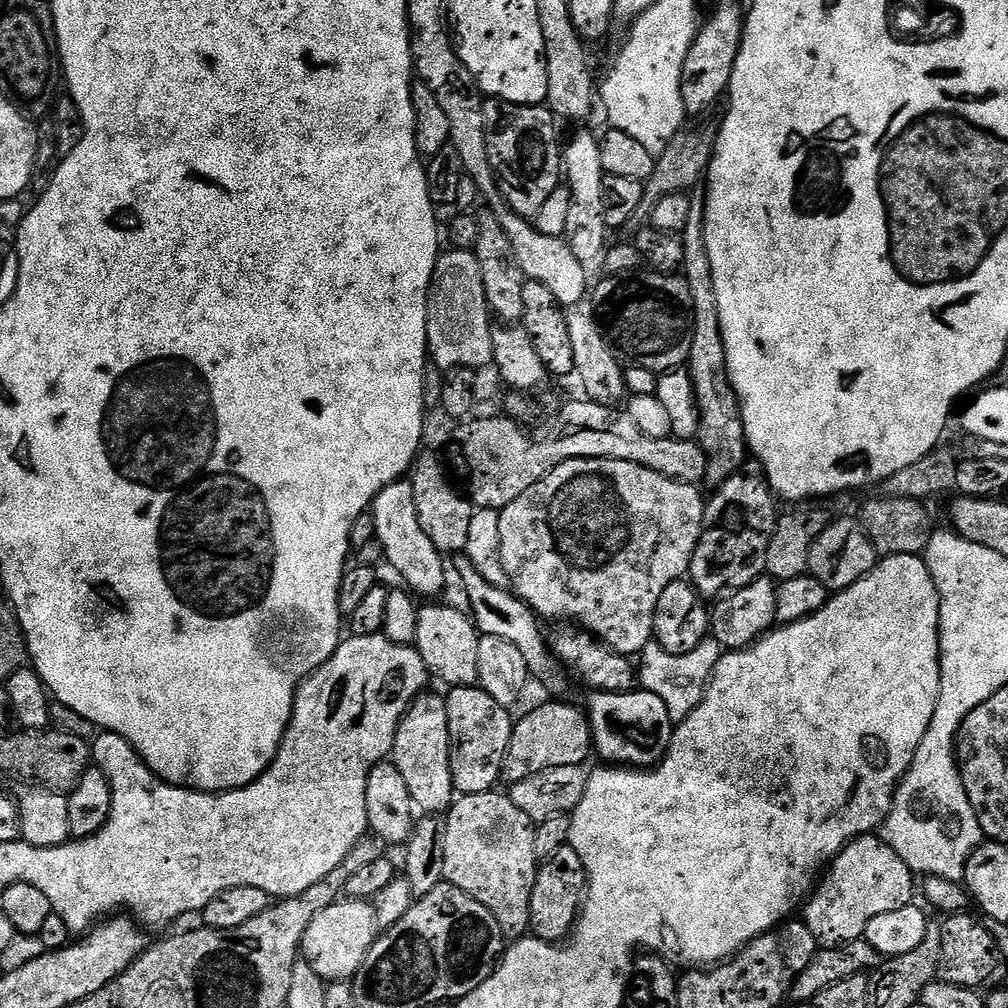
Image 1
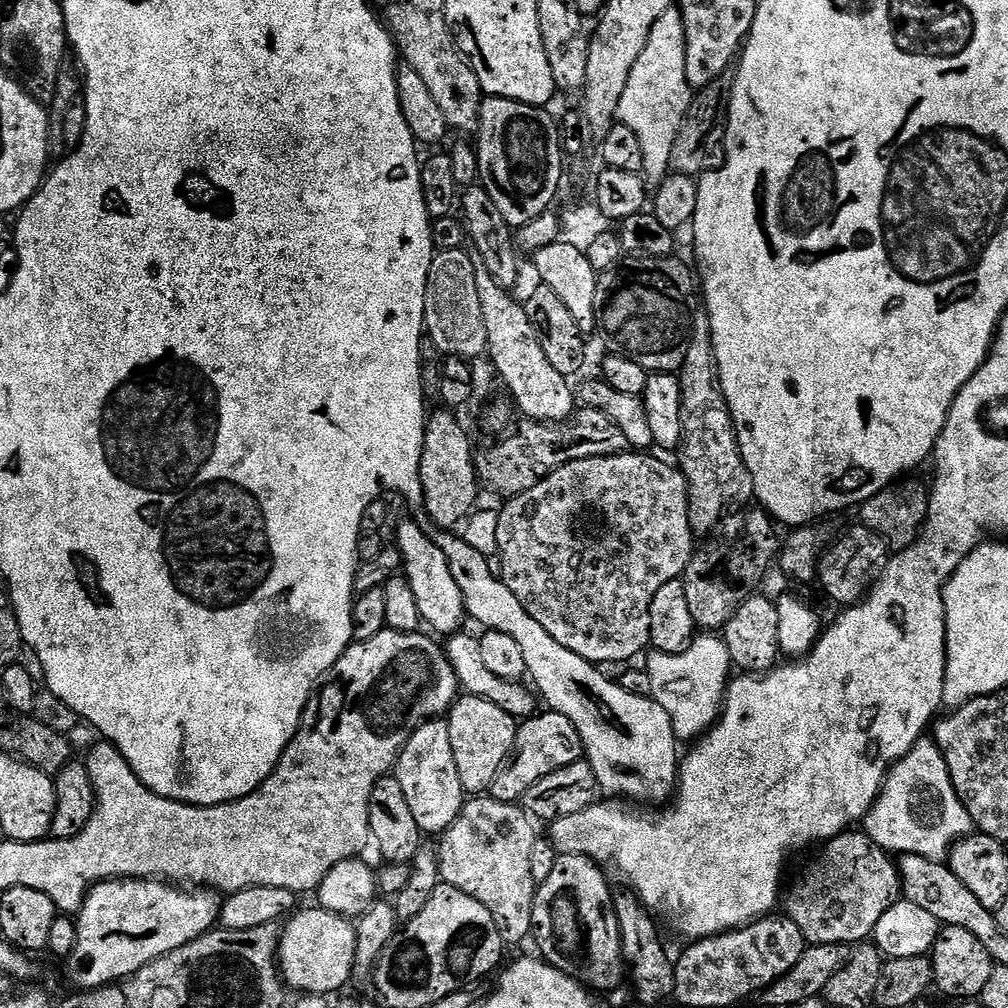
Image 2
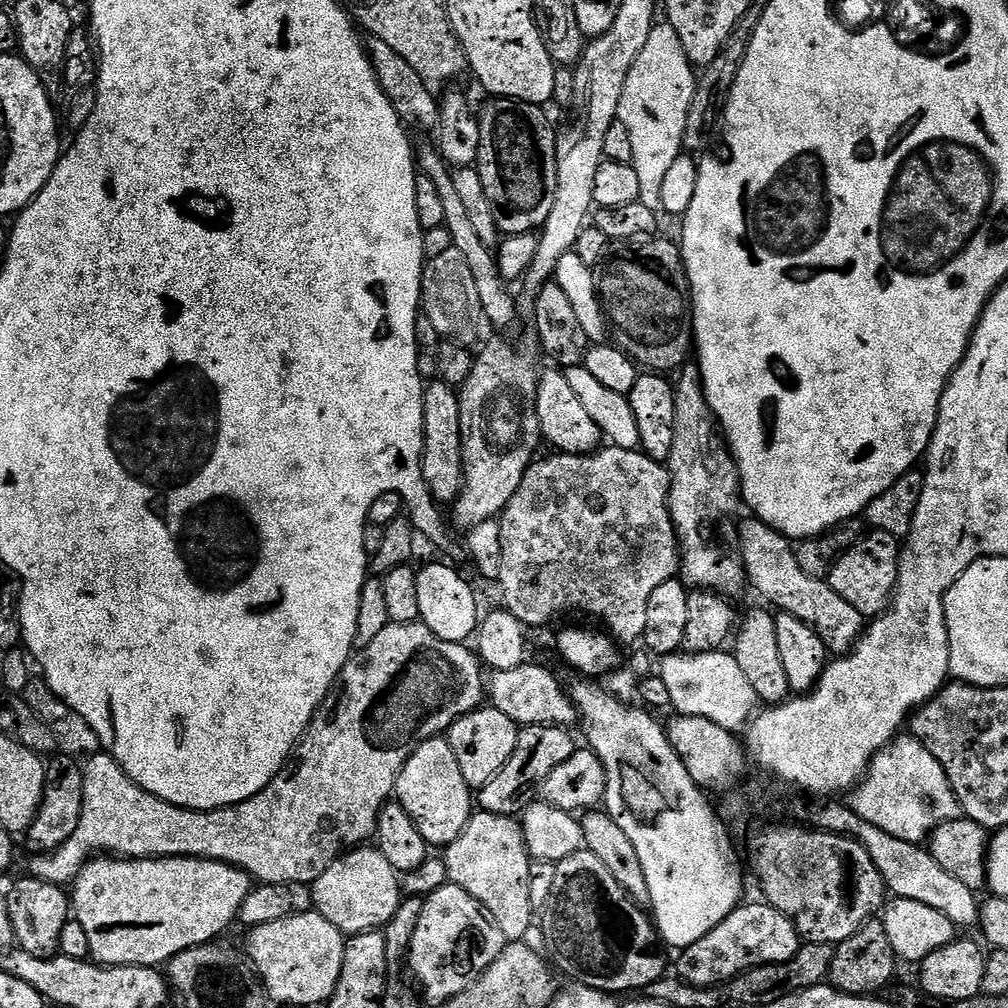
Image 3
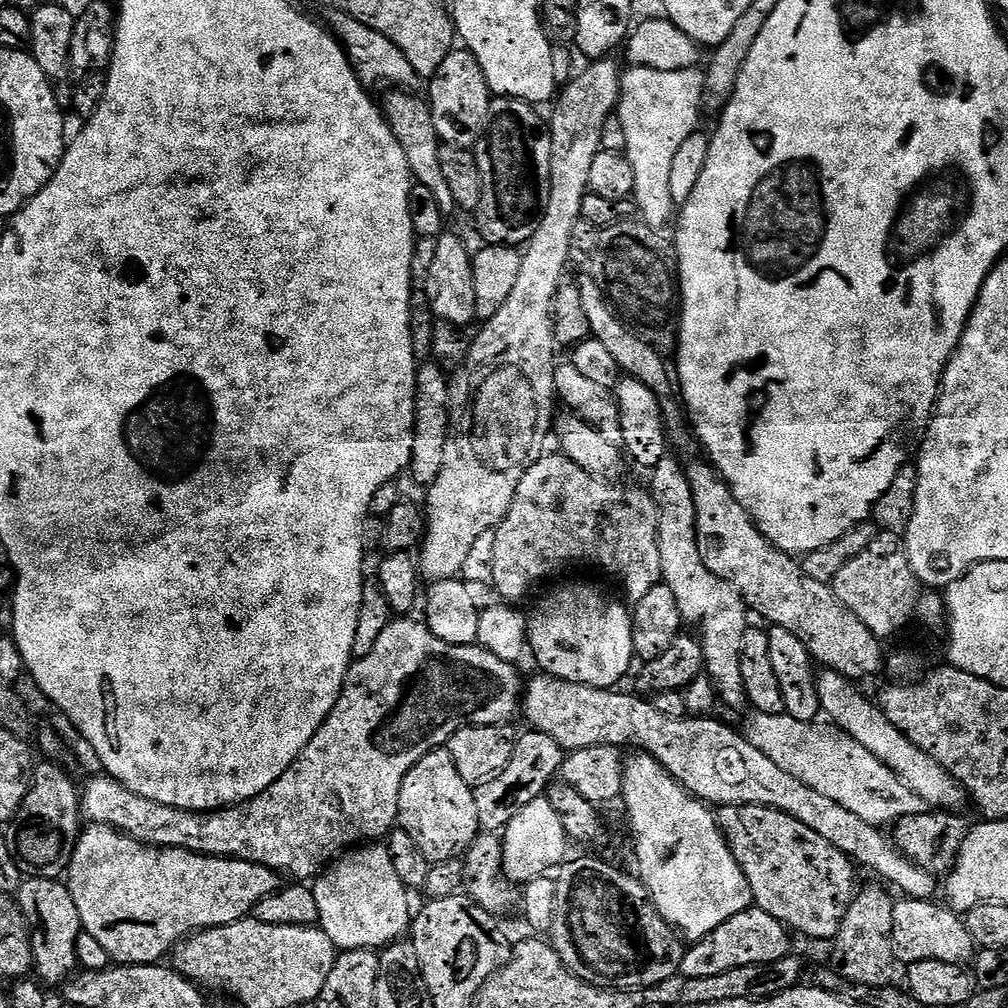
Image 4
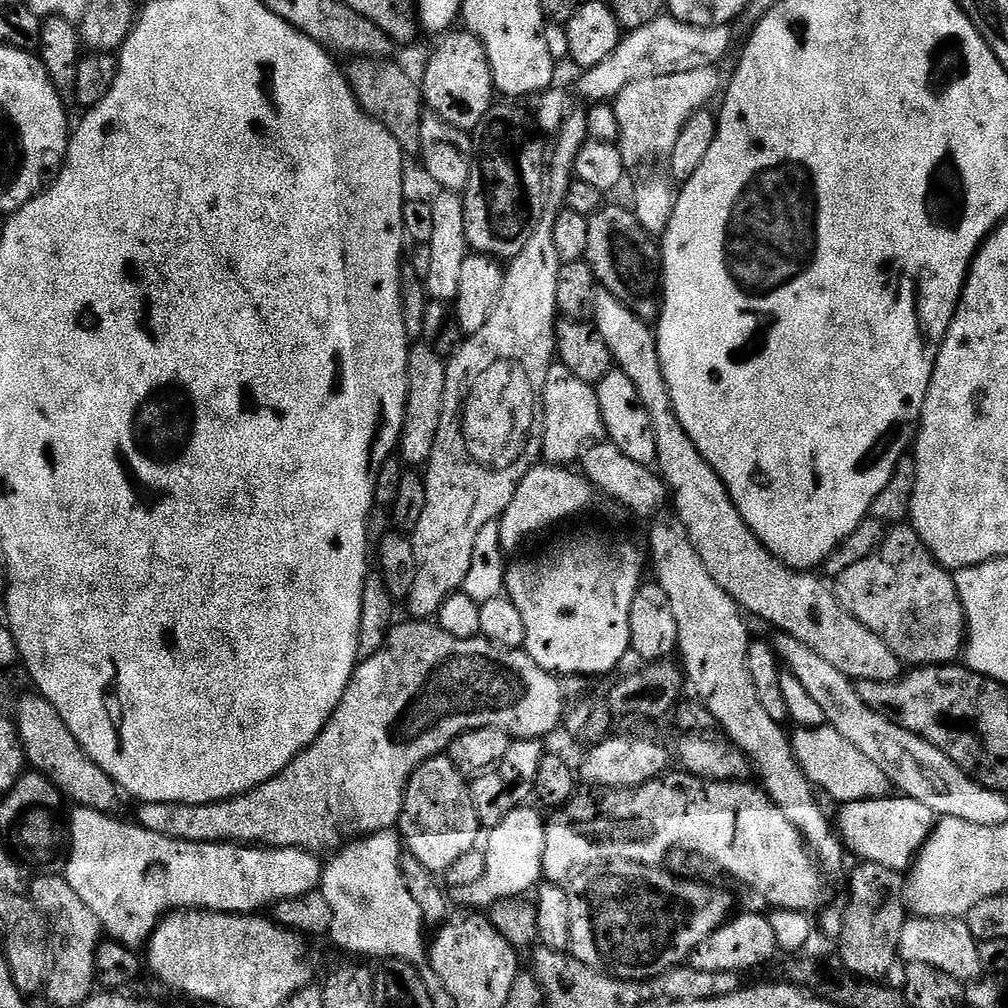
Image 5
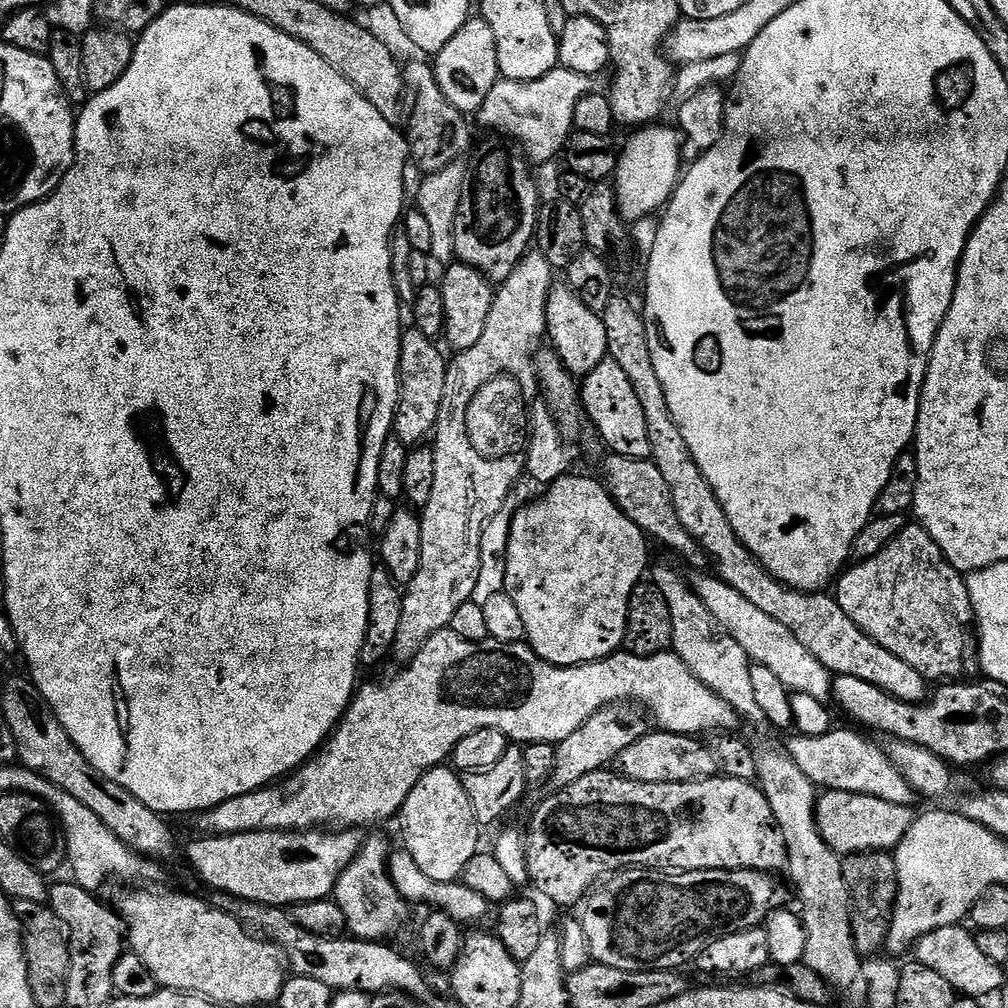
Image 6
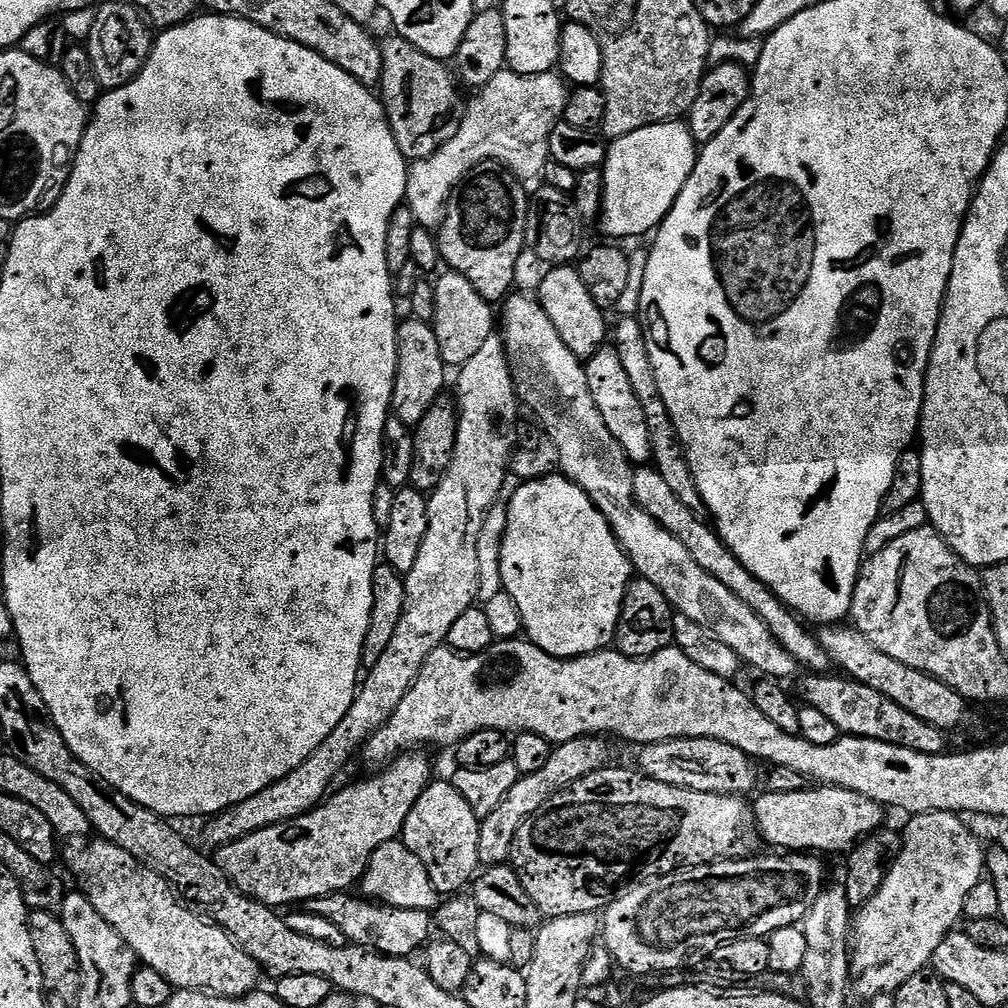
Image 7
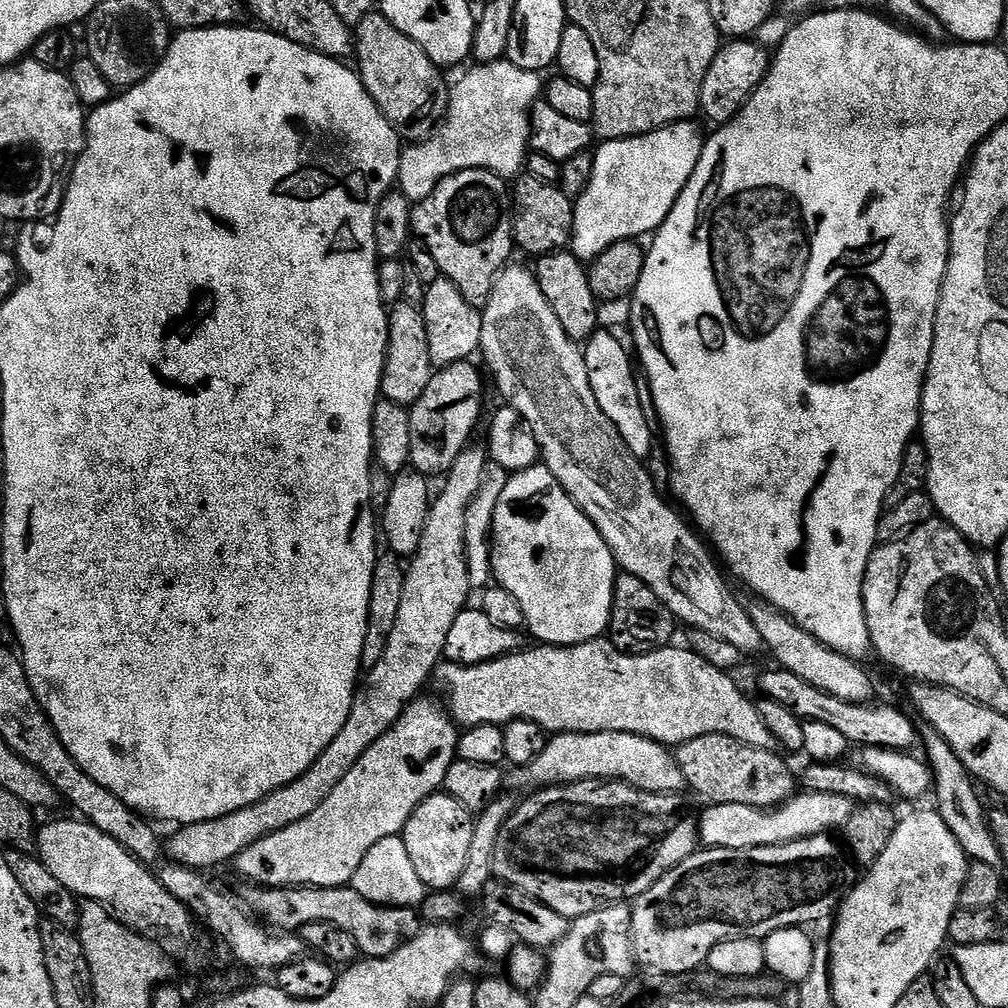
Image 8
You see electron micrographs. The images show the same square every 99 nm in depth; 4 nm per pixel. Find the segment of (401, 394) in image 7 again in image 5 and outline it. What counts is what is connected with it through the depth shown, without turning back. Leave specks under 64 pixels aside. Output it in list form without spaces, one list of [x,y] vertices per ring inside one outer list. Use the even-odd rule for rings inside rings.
[[[416,342],[408,350],[408,397],[404,407],[404,425],[400,431],[398,456],[405,465],[427,465],[432,456],[434,442],[438,438],[438,426],[442,418],[442,406],[446,394],[445,357],[427,342]]]

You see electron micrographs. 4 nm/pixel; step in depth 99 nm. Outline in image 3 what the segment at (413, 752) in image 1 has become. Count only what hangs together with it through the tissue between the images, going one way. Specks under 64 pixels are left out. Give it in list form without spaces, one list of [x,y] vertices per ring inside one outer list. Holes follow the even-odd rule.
[[[444,736],[422,742],[418,750],[410,754],[406,766],[402,766],[398,774],[394,800],[410,814],[414,826],[418,826],[418,834],[422,834],[433,849],[443,849],[462,834],[474,811],[474,792],[466,778],[462,778],[458,758],[454,758],[454,750],[450,750],[450,742]]]

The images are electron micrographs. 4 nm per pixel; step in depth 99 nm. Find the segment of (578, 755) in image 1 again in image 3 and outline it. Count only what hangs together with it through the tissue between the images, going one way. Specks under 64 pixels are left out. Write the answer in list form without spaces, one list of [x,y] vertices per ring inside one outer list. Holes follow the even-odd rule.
[[[530,724],[521,727],[518,734],[518,746],[514,746],[514,754],[510,754],[510,762],[506,762],[506,766],[502,766],[502,770],[498,770],[498,774],[494,774],[494,778],[490,778],[490,782],[486,782],[486,786],[479,788],[479,811],[519,817],[537,799],[542,782],[546,782],[546,778],[550,778],[550,773],[557,766],[562,766],[562,762],[566,762],[566,758],[570,758],[570,754],[576,752],[577,741],[572,741],[572,736],[568,732],[571,731],[567,727],[554,724]]]

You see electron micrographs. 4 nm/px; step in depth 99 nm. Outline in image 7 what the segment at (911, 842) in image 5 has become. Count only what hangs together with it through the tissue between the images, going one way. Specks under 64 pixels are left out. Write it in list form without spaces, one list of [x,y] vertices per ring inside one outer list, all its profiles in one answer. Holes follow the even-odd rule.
[[[808,786],[805,792],[764,792],[755,797],[750,811],[754,828],[776,850],[791,850],[796,854],[847,853],[865,836],[871,836],[884,820],[885,809],[870,798],[845,788]]]

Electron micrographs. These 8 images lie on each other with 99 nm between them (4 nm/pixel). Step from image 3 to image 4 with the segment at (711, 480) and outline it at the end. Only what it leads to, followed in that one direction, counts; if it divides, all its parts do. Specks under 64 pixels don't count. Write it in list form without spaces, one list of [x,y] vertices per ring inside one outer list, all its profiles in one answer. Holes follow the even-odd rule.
[[[666,458],[657,468],[651,469],[652,501],[658,510],[660,523],[660,553],[662,554],[662,582],[670,586],[678,598],[678,610],[689,625],[700,627],[698,639],[704,650],[704,667],[717,697],[734,707],[746,704],[742,676],[742,638],[750,627],[750,609],[730,582],[718,578],[706,566],[696,537],[696,511],[694,494],[690,490],[687,471],[673,458]]]

